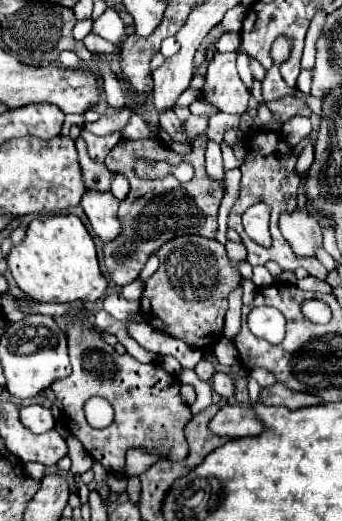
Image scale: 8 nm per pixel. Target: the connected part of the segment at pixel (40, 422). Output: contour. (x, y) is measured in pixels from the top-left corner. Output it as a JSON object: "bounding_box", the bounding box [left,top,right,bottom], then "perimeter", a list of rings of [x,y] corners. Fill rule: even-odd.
{"bounding_box":[21,405,55,433],"perimeter":[[[29,405],[21,409],[21,423],[31,431],[31,433],[45,433],[53,429],[55,419],[51,415],[51,409],[45,409],[41,405]]]}

